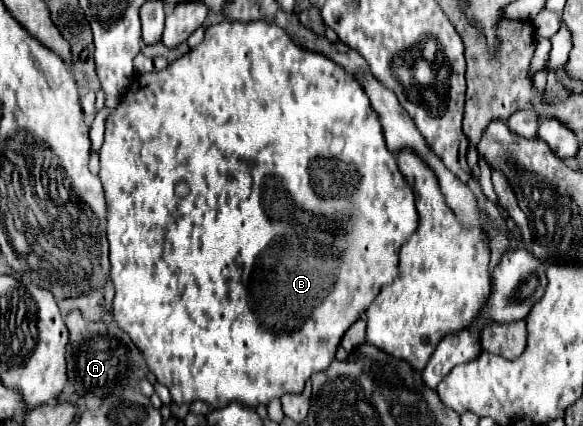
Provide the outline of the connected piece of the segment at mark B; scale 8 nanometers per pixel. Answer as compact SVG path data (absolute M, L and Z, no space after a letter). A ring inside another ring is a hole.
M263 20L213 24L205 30L205 40L197 48L171 62L165 70L135 76L121 104L105 122L105 142L99 156L115 284L113 316L119 328L139 346L151 372L169 388L175 402L203 400L213 408L223 408L237 400L255 408L287 392L301 392L311 374L331 364L349 324L365 312L383 286L395 280L401 246L419 224L413 190L399 172L395 156L385 148L381 122L377 122L377 112L373 112L361 84L327 56L297 48L283 28ZM177 184L185 184L189 194L179 198L175 194Z

